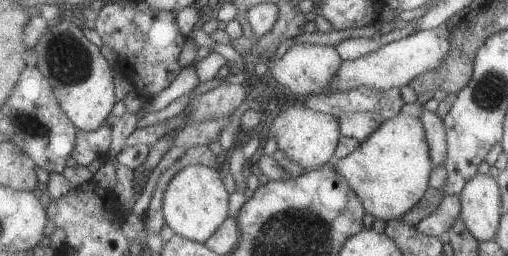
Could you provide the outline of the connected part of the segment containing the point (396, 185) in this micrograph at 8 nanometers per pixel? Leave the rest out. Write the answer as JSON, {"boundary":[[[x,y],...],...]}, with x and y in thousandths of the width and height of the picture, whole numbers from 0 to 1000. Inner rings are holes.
{"boundary":[[[791,441],[780,461],[758,465],[740,516],[709,559],[701,594],[646,645],[656,645],[661,672],[677,688],[685,727],[713,785],[717,820],[738,863],[756,859],[760,871],[795,852],[795,836],[815,813],[815,797],[835,766],[844,727],[854,648],[831,477],[819,453]]]}

